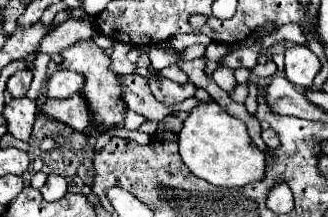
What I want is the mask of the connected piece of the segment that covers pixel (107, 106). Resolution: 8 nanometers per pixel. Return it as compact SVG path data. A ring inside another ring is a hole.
M90 39L88 41L78 41L74 43L72 47L68 47L66 51L62 51L62 57L64 57L64 63L60 65L60 69L68 69L68 71L78 71L86 77L86 83L82 87L82 95L86 97L88 105L90 105L90 111L92 111L92 117L98 121L98 125L102 129L108 129L108 127L116 127L124 121L124 113L126 113L126 105L124 101L120 99L122 95L122 87L120 87L120 81L118 77L110 71L110 57L104 55L104 51L94 45Z

